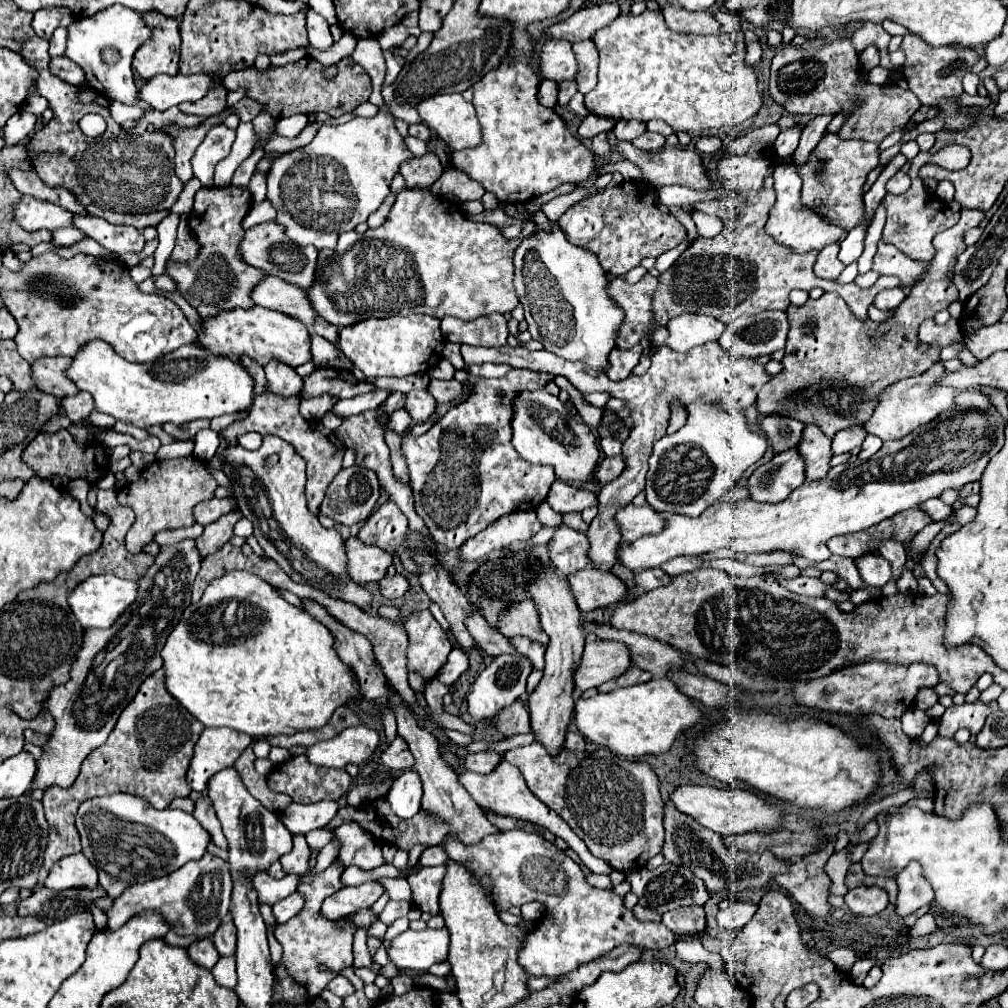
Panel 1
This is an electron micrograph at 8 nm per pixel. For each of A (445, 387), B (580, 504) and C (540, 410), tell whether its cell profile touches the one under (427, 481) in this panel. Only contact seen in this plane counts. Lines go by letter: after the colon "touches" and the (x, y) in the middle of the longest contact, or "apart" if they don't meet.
A: touches (459, 400)
B: touches (551, 487)
C: touches (510, 432)

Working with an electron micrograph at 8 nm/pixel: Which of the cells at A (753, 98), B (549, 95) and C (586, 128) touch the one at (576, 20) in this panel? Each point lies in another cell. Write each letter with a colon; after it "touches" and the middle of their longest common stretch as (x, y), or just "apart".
A: touches (607, 26)
B: apart
C: apart

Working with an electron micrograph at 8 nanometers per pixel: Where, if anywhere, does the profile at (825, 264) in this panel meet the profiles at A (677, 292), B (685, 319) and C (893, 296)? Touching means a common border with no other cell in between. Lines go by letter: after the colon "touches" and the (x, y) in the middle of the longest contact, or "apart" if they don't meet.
A: touches (816, 274)
B: apart
C: apart

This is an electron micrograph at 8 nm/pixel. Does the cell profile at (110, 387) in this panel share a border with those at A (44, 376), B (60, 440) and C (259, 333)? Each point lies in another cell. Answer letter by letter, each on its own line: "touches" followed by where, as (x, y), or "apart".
A: touches (69, 376)
B: apart
C: touches (216, 353)

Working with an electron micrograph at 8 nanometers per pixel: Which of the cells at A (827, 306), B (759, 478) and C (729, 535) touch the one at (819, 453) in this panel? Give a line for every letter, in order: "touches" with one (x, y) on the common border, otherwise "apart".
A: touches (818, 429)
B: touches (803, 462)
C: touches (820, 478)

